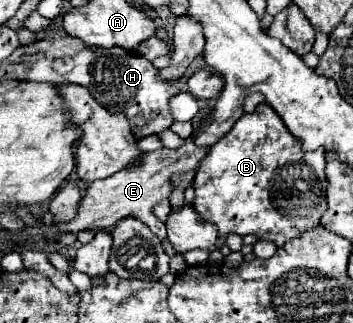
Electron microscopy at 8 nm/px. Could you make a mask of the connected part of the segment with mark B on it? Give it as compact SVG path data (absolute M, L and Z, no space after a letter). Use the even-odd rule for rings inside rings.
M260 104L254 114L244 114L230 134L210 148L200 162L194 178L194 210L218 226L218 240L224 242L228 234L256 234L262 240L272 240L278 246L298 238L302 232L320 226L320 216L328 208L326 202L328 180L324 174L324 152L304 152L302 144L284 126L282 118L268 106Z

